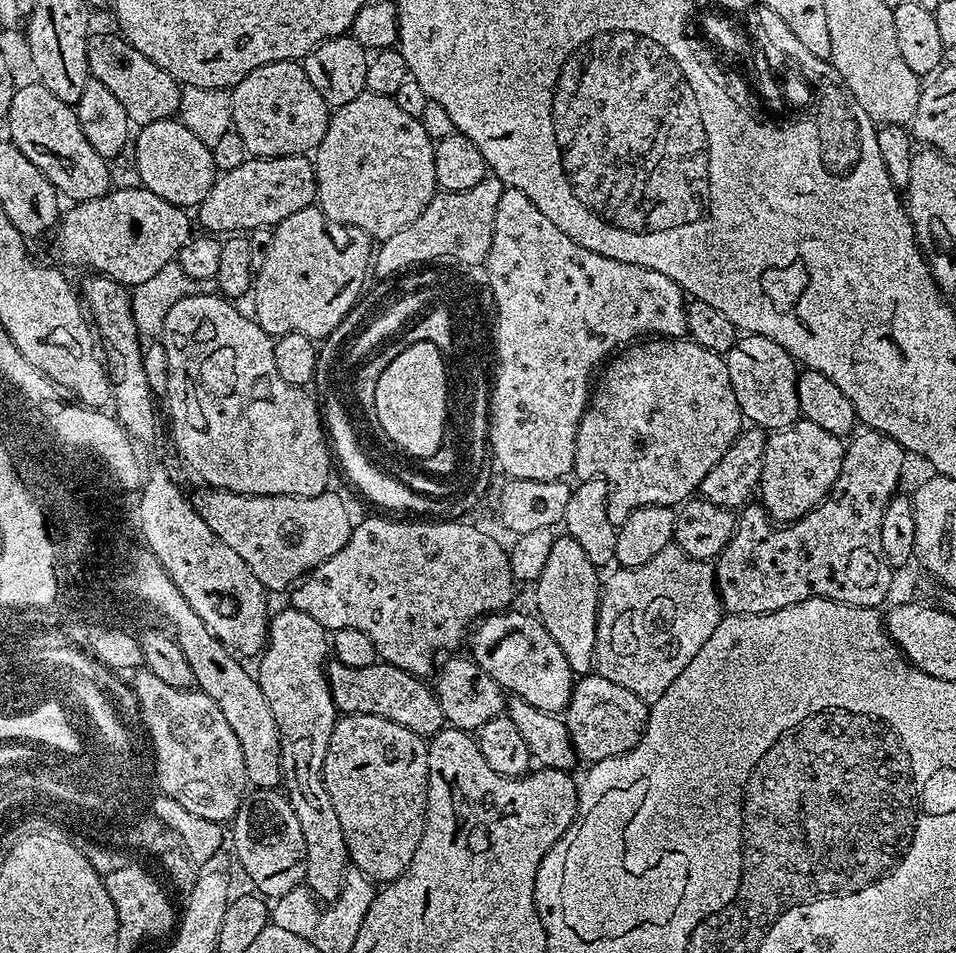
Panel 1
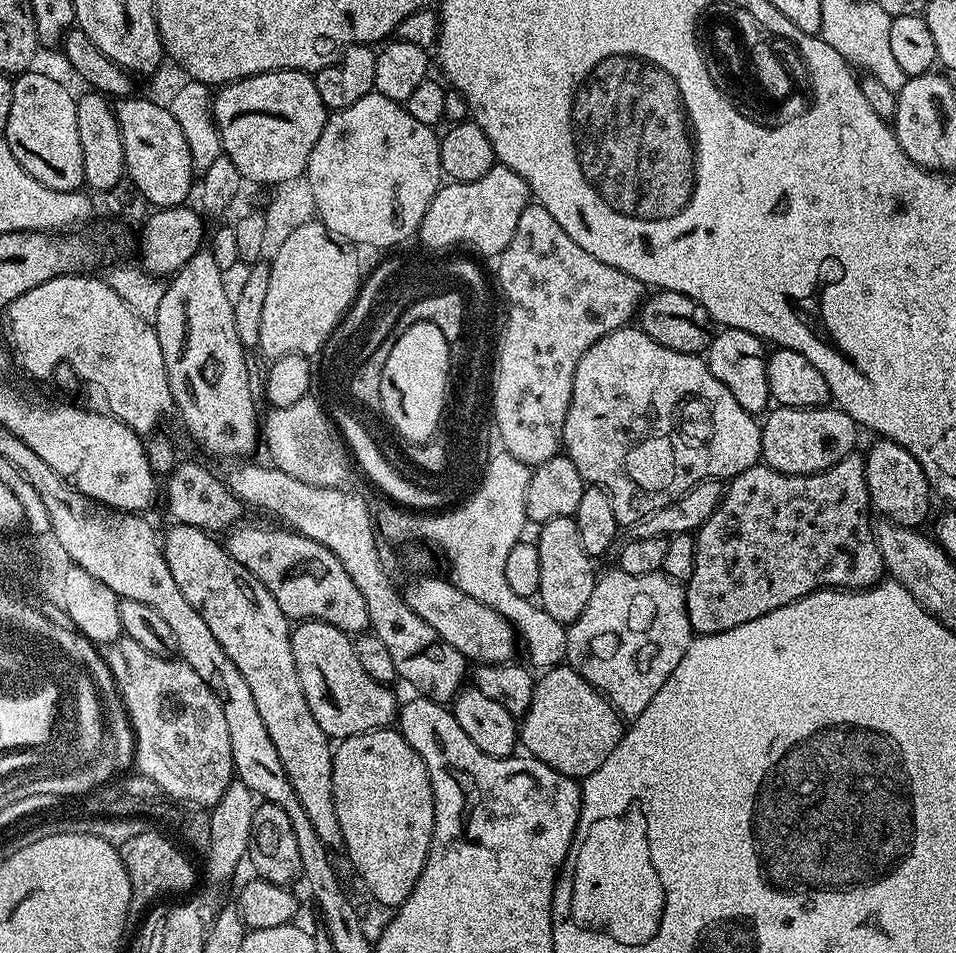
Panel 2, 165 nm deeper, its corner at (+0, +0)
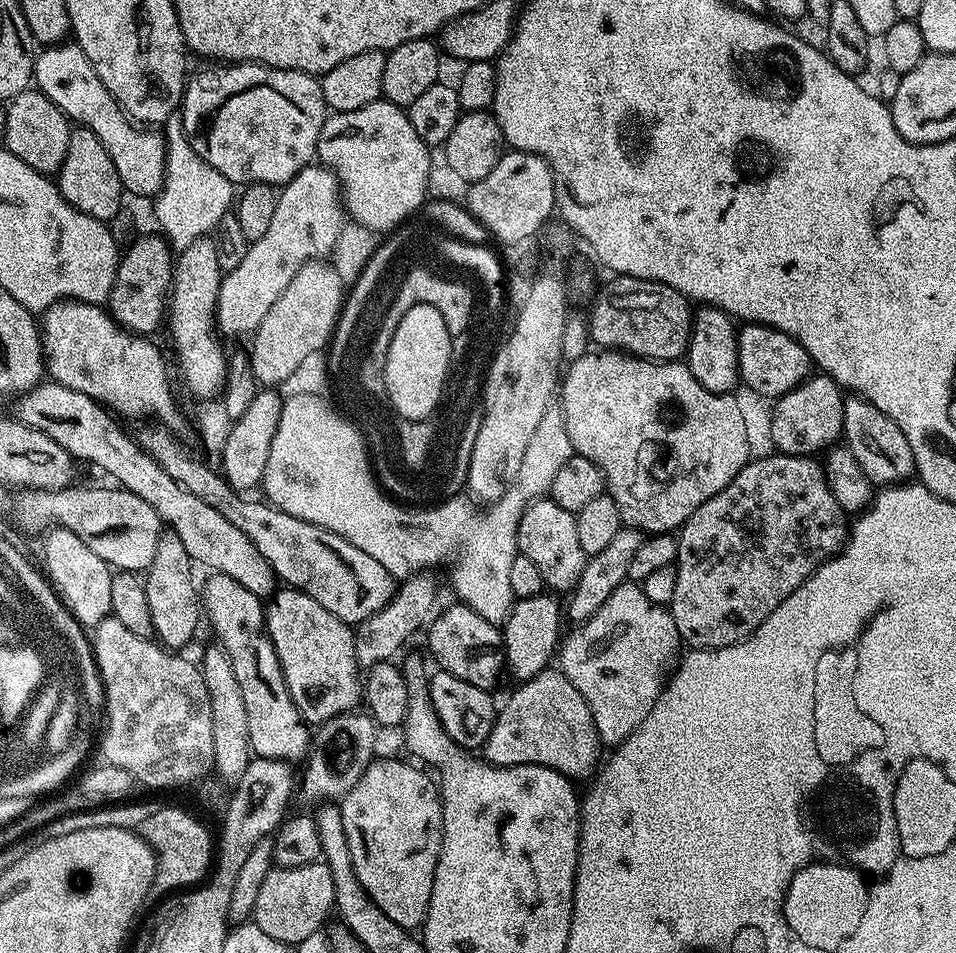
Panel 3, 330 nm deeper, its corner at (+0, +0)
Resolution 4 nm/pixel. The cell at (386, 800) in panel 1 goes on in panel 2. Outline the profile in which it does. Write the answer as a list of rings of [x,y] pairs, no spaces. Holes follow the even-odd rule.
[[[395,727],[371,728],[369,732],[354,734],[339,741],[332,754],[332,793],[334,810],[338,814],[338,826],[342,826],[343,851],[348,851],[348,860],[360,875],[368,892],[388,910],[399,908],[414,890],[414,882],[424,869],[430,850],[430,838],[434,830],[434,794],[426,762],[406,742]]]

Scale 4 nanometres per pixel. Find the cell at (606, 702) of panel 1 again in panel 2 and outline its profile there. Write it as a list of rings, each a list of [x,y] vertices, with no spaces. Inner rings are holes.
[[[570,667],[550,668],[541,676],[544,677],[536,680],[528,711],[518,724],[518,740],[523,751],[564,776],[583,778],[594,774],[624,735],[620,713]]]

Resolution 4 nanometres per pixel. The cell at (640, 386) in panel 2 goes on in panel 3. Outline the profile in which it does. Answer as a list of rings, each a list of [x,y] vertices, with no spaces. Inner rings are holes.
[[[592,350],[587,355],[577,355],[572,365],[567,365],[558,388],[558,408],[564,418],[564,425],[570,434],[572,451],[575,455],[590,458],[604,471],[607,491],[620,508],[621,521],[627,527],[637,528],[645,534],[672,534],[684,527],[685,522],[702,506],[702,502],[710,502],[714,494],[726,490],[730,482],[749,462],[746,423],[738,408],[735,395],[727,392],[711,392],[698,382],[688,368],[687,363],[680,360],[646,360],[643,356],[633,356],[623,350]]]

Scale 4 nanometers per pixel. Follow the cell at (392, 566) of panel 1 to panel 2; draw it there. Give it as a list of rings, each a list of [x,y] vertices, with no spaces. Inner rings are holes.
[[[237,523],[227,533],[228,553],[266,586],[274,602],[278,602],[278,610],[289,621],[321,620],[349,634],[363,633],[369,627],[366,598],[346,574],[346,566],[322,542],[314,542],[284,526],[267,528],[264,524],[244,523]]]

